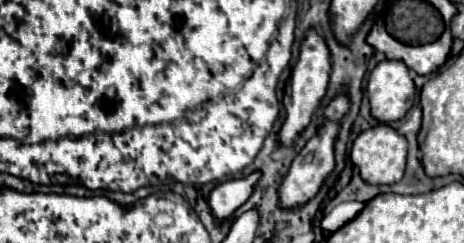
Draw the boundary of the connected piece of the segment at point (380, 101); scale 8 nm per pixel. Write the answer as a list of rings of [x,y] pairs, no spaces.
[[[381,61],[369,75],[367,95],[371,115],[379,123],[393,123],[407,115],[413,105],[415,85],[403,61]]]

